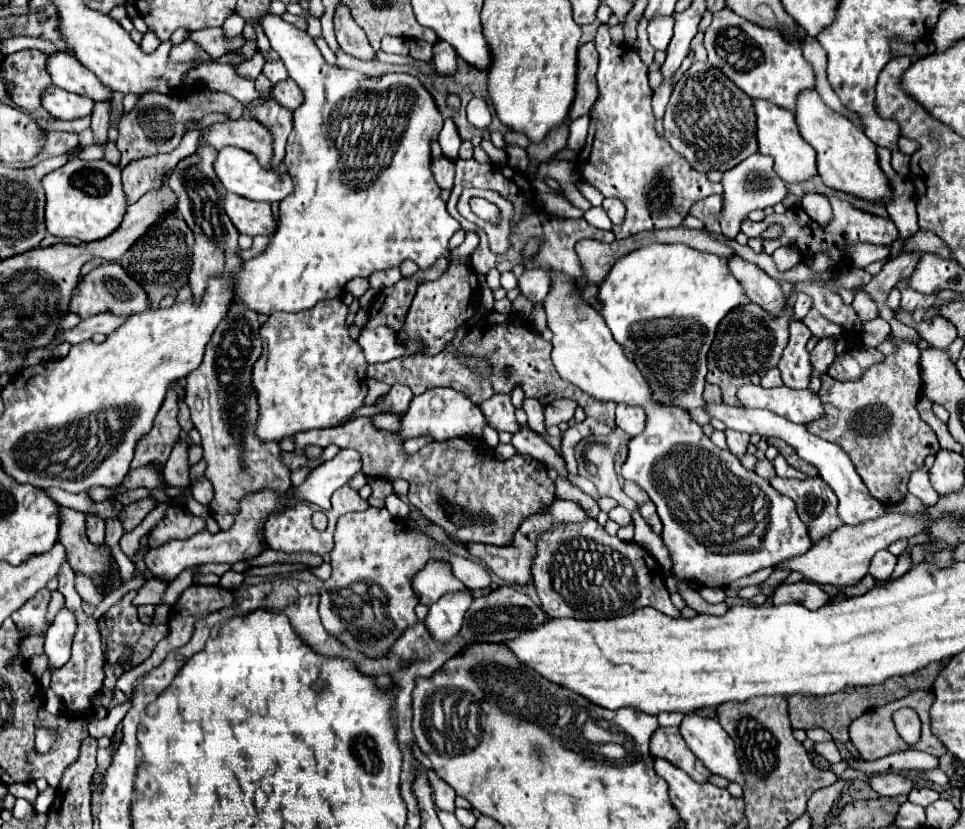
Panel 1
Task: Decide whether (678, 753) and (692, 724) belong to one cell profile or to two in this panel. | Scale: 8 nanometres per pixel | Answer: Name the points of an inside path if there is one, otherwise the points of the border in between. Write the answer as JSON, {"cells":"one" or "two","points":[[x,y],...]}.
{"cells":"two","points":[[678,726],[686,746],[689,746],[689,749],[701,759],[705,767],[712,774]]}

